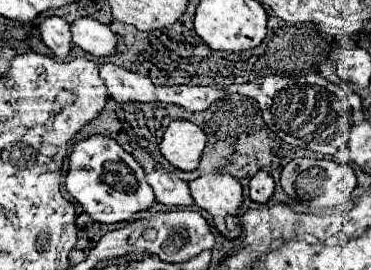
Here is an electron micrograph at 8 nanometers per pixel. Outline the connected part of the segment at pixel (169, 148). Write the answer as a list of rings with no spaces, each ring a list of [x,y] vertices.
[[[175,119],[165,129],[159,149],[173,167],[181,171],[191,171],[197,167],[205,143],[207,137],[201,127],[193,125],[191,121]]]

